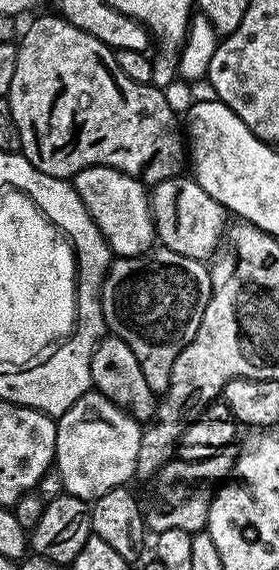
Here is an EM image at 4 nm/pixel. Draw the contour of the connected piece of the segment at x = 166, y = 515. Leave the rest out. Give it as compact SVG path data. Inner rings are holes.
M230 449L219 450L213 456L201 460L172 460L165 463L149 482L151 491L147 494L147 502L145 498L143 511L146 529L152 535L169 532L169 528L181 528L181 532L190 535L207 529L211 500L235 469L236 455L231 453Z

